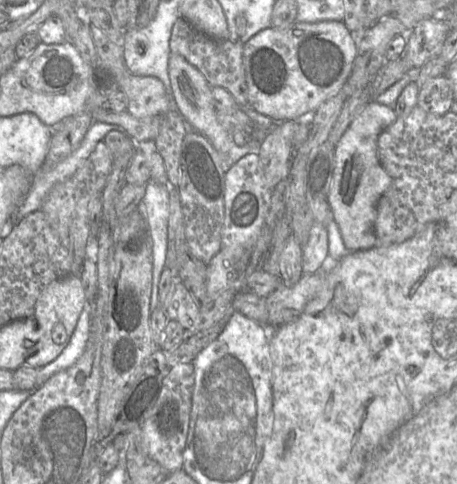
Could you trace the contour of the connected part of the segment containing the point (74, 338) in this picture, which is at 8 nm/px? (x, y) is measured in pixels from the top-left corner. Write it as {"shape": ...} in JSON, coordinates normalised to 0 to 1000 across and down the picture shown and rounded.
{"shape":[[[188,624],[144,717],[120,744],[83,762],[81,800],[118,773],[158,756],[177,738],[195,696],[197,671],[199,626]]]}

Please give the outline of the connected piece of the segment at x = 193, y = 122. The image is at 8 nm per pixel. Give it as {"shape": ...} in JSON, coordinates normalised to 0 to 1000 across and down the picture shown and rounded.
{"shape":[[[374,110],[368,128],[368,151],[379,190],[379,202],[389,231],[400,240],[416,264],[451,283],[477,314],[492,357],[503,349],[497,343],[501,312],[512,300],[508,279],[492,269],[475,248],[473,223],[464,209],[464,180],[442,151],[418,134],[400,116]]]}

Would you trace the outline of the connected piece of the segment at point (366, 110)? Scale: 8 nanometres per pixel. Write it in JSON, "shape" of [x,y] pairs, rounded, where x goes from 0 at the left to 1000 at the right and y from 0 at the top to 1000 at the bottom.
{"shape":[[[810,209],[766,254],[733,302],[733,343],[720,397],[720,419],[751,500],[766,521],[823,510],[821,455],[834,405],[858,380],[858,368],[827,324],[829,277],[869,246],[858,221]]]}

